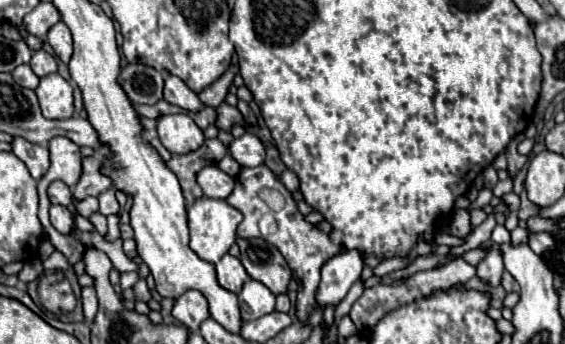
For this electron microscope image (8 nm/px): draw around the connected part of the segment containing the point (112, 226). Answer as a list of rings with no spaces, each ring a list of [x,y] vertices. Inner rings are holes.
[[[120,205],[120,213],[115,215],[109,215],[107,216],[107,235],[105,235],[104,239],[107,241],[114,241],[118,238],[120,238],[120,225],[119,225],[119,219],[124,211],[124,207],[121,207]]]

